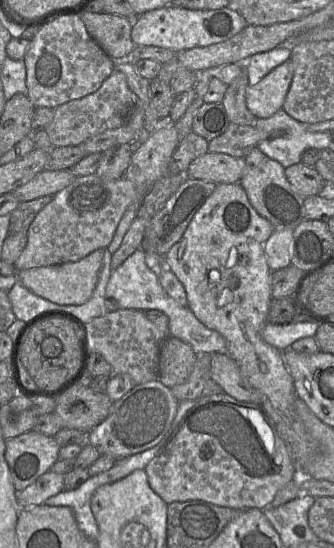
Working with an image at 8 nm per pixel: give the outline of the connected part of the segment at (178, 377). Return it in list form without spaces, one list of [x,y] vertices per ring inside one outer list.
[[[169,336],[162,344],[158,380],[172,388],[184,383],[192,373],[197,354],[186,342]]]

